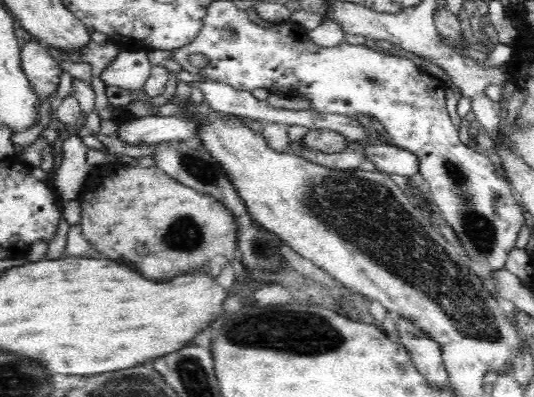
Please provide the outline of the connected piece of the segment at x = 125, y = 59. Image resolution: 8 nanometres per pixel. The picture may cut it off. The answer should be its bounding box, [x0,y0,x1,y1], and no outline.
[99,48,151,98]

